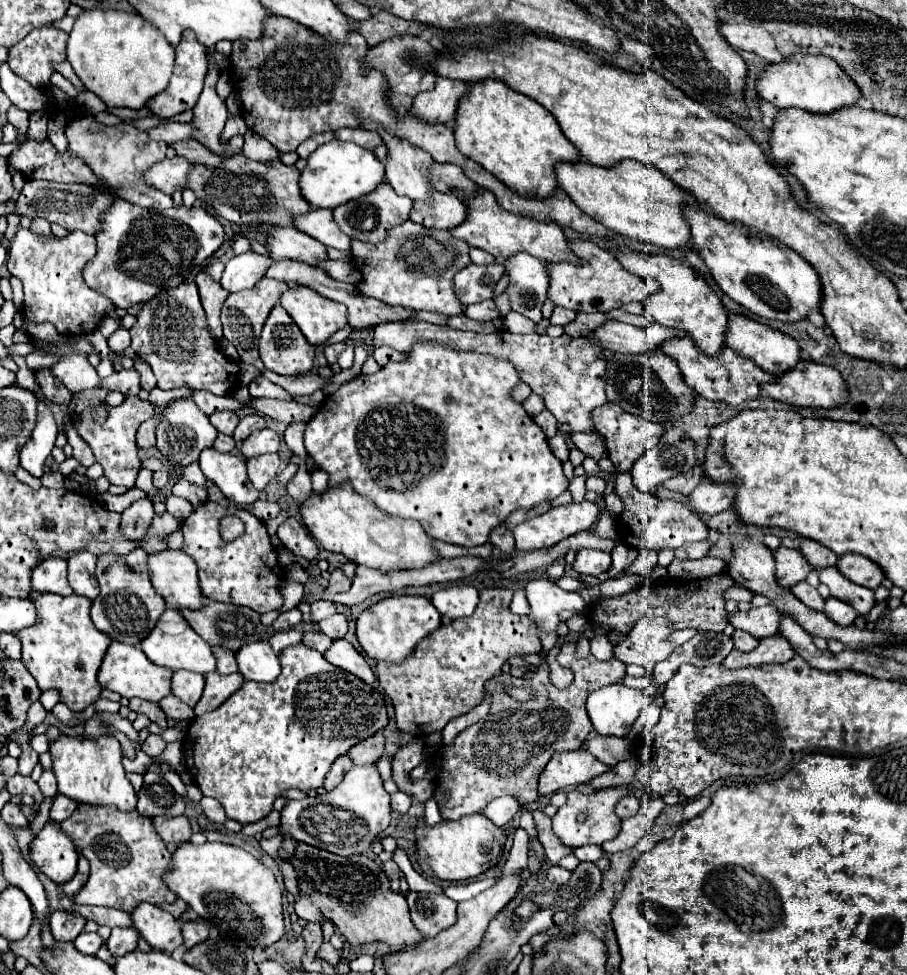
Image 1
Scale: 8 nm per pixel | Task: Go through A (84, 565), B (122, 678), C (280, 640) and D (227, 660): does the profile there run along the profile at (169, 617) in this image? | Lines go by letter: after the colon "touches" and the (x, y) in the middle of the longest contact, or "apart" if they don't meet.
A: apart
B: touches (154, 662)
C: apart
D: touches (214, 657)

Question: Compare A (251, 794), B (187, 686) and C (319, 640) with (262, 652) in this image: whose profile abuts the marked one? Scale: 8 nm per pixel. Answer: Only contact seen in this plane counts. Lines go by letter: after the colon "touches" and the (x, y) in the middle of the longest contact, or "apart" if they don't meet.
A: touches (272, 680)
B: apart
C: apart

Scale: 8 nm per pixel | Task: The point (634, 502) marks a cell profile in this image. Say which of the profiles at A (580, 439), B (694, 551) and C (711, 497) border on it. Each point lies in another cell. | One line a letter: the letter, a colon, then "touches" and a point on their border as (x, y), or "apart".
A: apart
B: touches (689, 543)
C: touches (694, 510)

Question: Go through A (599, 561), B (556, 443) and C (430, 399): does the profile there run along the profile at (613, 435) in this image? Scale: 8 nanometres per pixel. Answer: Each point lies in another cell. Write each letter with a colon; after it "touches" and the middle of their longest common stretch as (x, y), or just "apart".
A: apart
B: apart
C: apart

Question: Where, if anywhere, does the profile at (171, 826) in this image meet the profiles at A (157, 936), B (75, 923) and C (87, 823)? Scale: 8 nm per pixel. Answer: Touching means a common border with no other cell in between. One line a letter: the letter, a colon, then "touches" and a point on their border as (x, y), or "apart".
A: apart
B: apart
C: touches (160, 837)

